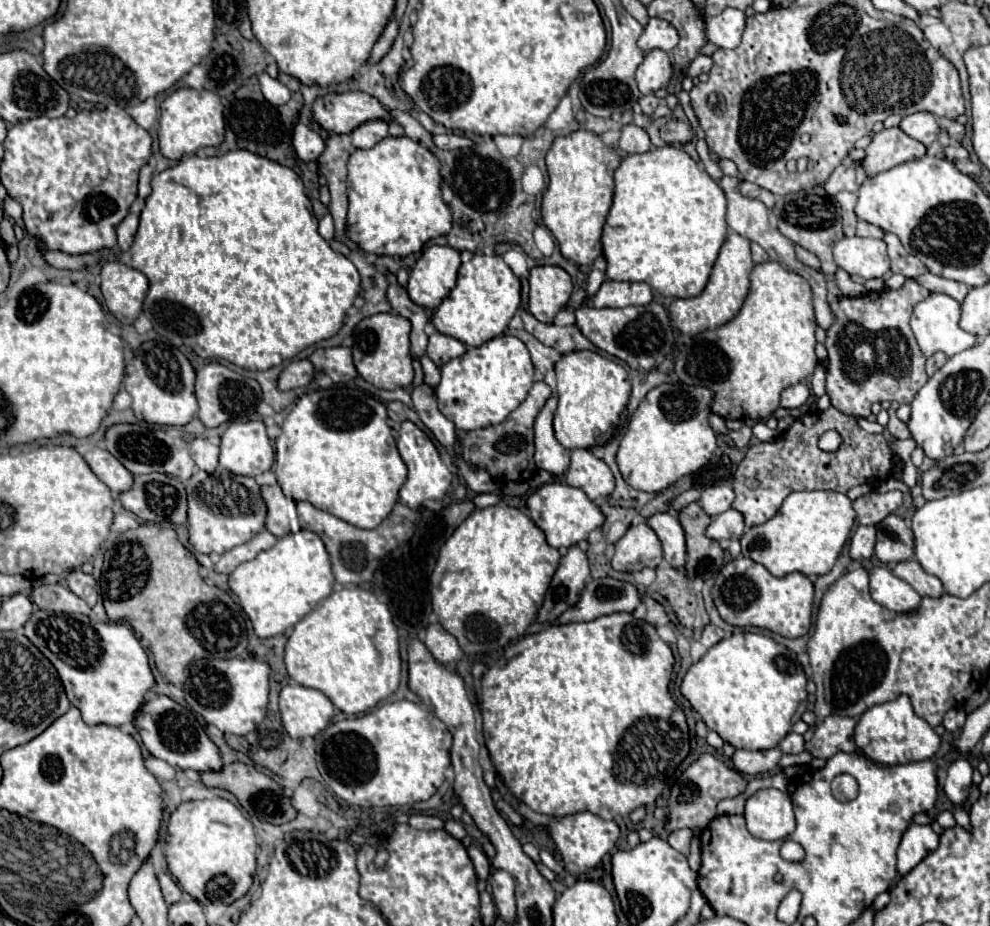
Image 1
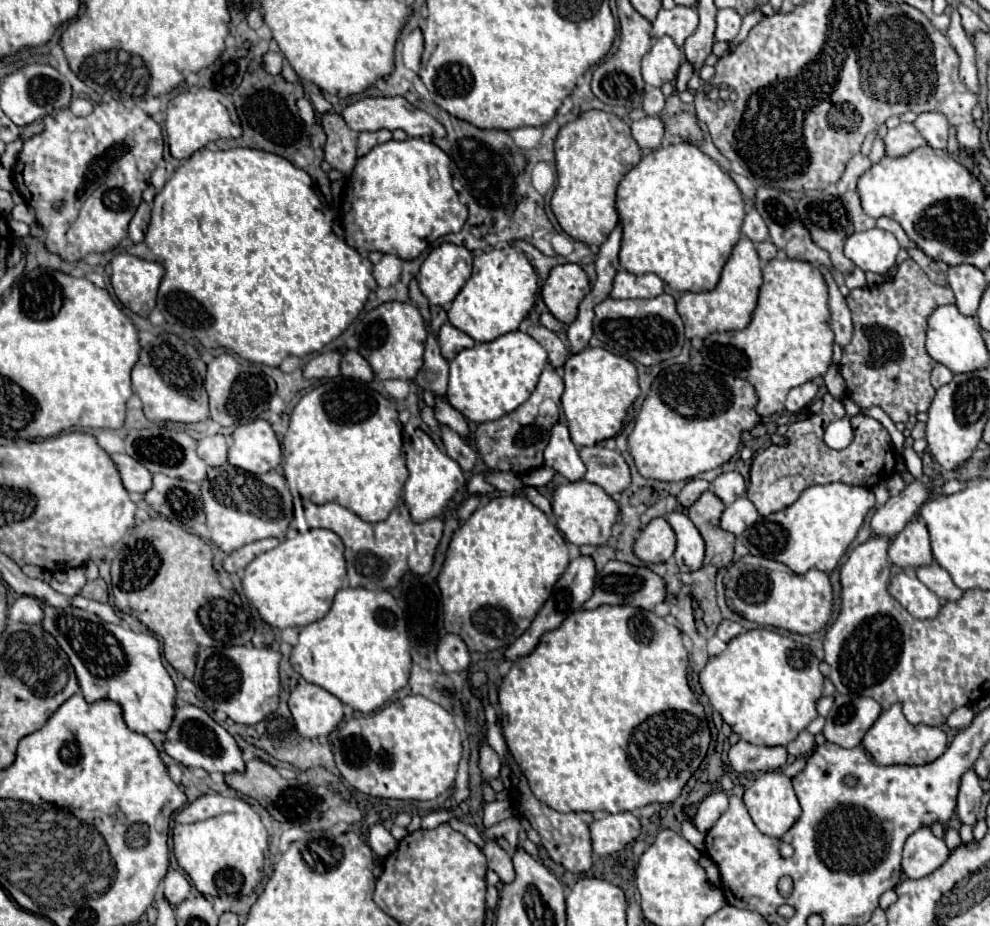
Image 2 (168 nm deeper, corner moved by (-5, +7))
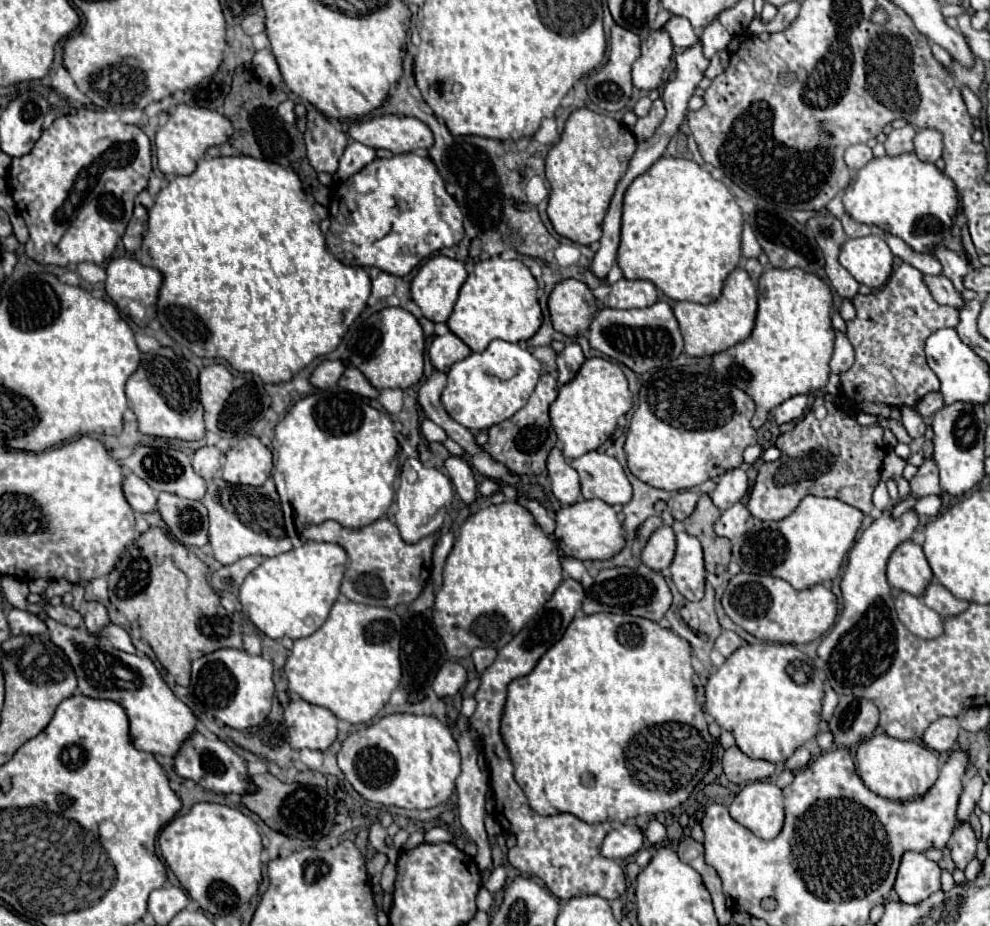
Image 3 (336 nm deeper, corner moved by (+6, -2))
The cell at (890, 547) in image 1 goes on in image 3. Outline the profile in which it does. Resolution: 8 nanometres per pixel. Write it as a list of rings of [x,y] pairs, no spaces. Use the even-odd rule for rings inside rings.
[[[901,543],[887,563],[887,581],[893,589],[921,597],[933,579],[933,571],[919,545]]]

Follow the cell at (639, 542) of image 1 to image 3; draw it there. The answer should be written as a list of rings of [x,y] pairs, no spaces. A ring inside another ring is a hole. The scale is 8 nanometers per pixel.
[[[661,525],[653,535],[651,539],[647,541],[643,553],[641,553],[641,559],[647,567],[655,569],[655,571],[663,571],[671,565],[673,557],[675,557],[675,531],[667,525]]]

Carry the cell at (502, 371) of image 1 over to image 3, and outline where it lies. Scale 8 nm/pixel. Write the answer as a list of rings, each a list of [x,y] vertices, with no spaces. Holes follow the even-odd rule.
[[[501,339],[491,341],[491,345],[483,351],[483,353],[471,353],[467,359],[457,361],[449,373],[447,373],[447,387],[443,391],[443,405],[447,409],[447,413],[459,421],[461,425],[465,425],[471,431],[483,431],[489,429],[509,417],[513,417],[529,399],[529,395],[533,393],[537,381],[541,375],[541,363],[537,359],[533,359],[533,355],[519,347],[517,343],[507,343]]]

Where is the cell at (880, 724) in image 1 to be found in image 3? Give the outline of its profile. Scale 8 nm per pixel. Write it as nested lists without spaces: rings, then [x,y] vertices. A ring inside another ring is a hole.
[[[873,735],[863,741],[857,749],[857,773],[863,783],[877,795],[895,801],[909,803],[913,799],[921,799],[929,787],[937,781],[939,761],[931,749],[913,741],[899,741],[889,735]]]

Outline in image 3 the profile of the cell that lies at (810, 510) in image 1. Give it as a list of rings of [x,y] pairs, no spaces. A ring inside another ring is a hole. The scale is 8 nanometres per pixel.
[[[805,497],[799,507],[779,521],[757,521],[755,527],[733,541],[733,561],[745,573],[779,577],[795,589],[809,589],[831,581],[855,543],[863,513],[839,499]]]

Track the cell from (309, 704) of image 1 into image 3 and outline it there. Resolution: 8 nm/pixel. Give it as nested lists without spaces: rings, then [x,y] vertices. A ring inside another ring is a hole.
[[[299,699],[286,706],[283,716],[287,743],[293,749],[325,751],[337,739],[339,719],[325,707]]]

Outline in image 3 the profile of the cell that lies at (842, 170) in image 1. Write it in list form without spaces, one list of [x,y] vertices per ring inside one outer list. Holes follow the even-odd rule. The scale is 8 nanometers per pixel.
[[[853,145],[845,151],[845,163],[849,165],[851,171],[861,169],[865,163],[869,163],[873,159],[873,153],[867,145]]]

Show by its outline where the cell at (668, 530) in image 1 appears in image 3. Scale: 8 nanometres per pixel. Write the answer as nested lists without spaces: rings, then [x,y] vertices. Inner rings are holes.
[[[677,533],[677,553],[671,563],[671,579],[679,593],[689,601],[701,601],[705,595],[705,565],[699,539]]]

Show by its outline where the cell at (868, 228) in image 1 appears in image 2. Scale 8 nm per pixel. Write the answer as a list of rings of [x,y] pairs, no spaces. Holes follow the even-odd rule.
[[[878,218],[878,220],[876,220],[876,228],[882,228],[882,230],[892,232],[892,234],[896,236],[896,240],[900,242],[902,248],[910,248],[910,246],[914,246],[914,244],[910,242],[910,238],[906,236],[906,232],[902,230],[902,226],[900,226],[896,220],[892,220],[892,218]]]

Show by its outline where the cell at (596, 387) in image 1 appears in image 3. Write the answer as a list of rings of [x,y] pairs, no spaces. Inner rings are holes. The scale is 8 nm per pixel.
[[[587,359],[577,377],[559,389],[559,397],[551,405],[551,423],[559,437],[561,451],[567,459],[577,459],[599,449],[615,433],[617,421],[633,407],[627,377],[619,365],[607,359]]]

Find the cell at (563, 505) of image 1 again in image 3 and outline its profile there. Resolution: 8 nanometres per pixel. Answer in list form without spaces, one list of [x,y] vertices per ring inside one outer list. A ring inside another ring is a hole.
[[[583,499],[573,505],[565,505],[557,511],[555,537],[561,541],[565,555],[581,561],[605,561],[617,555],[625,547],[625,531],[611,505],[601,499]]]

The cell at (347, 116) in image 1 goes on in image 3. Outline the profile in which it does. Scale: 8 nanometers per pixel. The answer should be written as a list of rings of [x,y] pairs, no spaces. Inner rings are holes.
[[[383,115],[351,125],[349,135],[373,149],[389,149],[391,153],[411,153],[415,149],[429,149],[433,145],[431,129],[415,117]]]

